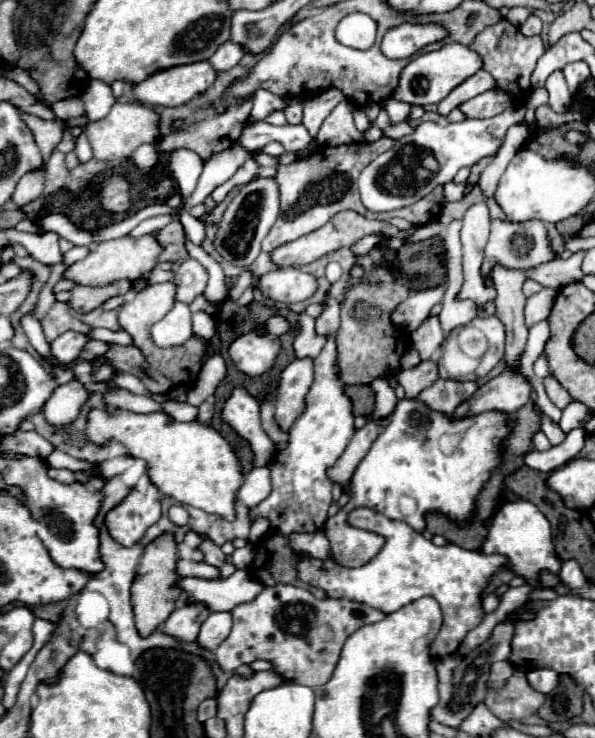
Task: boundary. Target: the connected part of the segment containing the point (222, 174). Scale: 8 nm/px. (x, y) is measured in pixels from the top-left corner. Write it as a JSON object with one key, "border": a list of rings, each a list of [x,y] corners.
{"border":[[[234,143],[230,149],[226,149],[224,153],[212,155],[210,161],[204,163],[206,167],[203,169],[197,186],[190,197],[192,197],[196,191],[198,191],[198,193],[202,191],[204,195],[210,196],[213,192],[212,189],[216,189],[218,185],[226,183],[228,177],[234,175],[248,159],[250,159],[250,151],[238,147],[236,143]]]}

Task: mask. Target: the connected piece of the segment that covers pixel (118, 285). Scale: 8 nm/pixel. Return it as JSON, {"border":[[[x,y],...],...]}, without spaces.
{"border":[[[114,281],[102,287],[88,287],[88,285],[76,285],[72,289],[72,297],[70,297],[70,305],[78,311],[78,313],[88,313],[96,307],[100,307],[106,299],[114,297],[114,295],[124,295],[128,293],[132,287],[132,281]]]}

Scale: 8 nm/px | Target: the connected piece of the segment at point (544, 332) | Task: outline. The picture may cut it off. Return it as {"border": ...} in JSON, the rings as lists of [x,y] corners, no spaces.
{"border":[[[548,319],[536,323],[534,327],[530,327],[530,335],[528,335],[528,343],[526,343],[526,349],[524,349],[524,355],[522,355],[522,371],[524,375],[530,379],[532,387],[538,389],[542,393],[542,383],[538,383],[538,379],[534,377],[532,373],[532,365],[536,361],[536,357],[544,351],[544,345],[550,337],[550,325],[548,325]]]}

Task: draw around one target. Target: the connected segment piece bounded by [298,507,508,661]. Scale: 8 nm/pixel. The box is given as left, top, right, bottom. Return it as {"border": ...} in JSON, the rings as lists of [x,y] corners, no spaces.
{"border":[[[358,507],[348,515],[348,523],[366,531],[376,531],[386,537],[386,545],[382,551],[364,567],[348,569],[332,559],[320,561],[312,557],[302,557],[298,563],[300,579],[308,585],[316,585],[334,599],[354,599],[358,603],[366,603],[370,607],[378,607],[384,613],[394,613],[400,607],[412,603],[412,599],[420,599],[424,595],[434,597],[444,615],[442,629],[434,643],[430,645],[430,655],[438,661],[446,655],[458,651],[462,639],[468,631],[472,631],[484,619],[482,609],[482,593],[490,585],[492,577],[508,565],[504,555],[484,555],[480,551],[468,551],[454,543],[446,543],[436,547],[432,541],[424,539],[416,529],[412,529],[404,521],[388,519],[386,515]]]}

